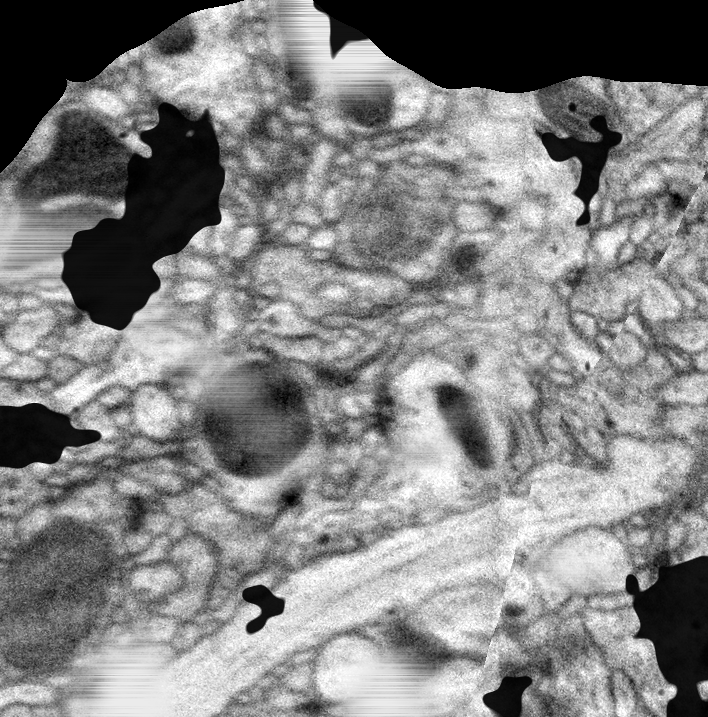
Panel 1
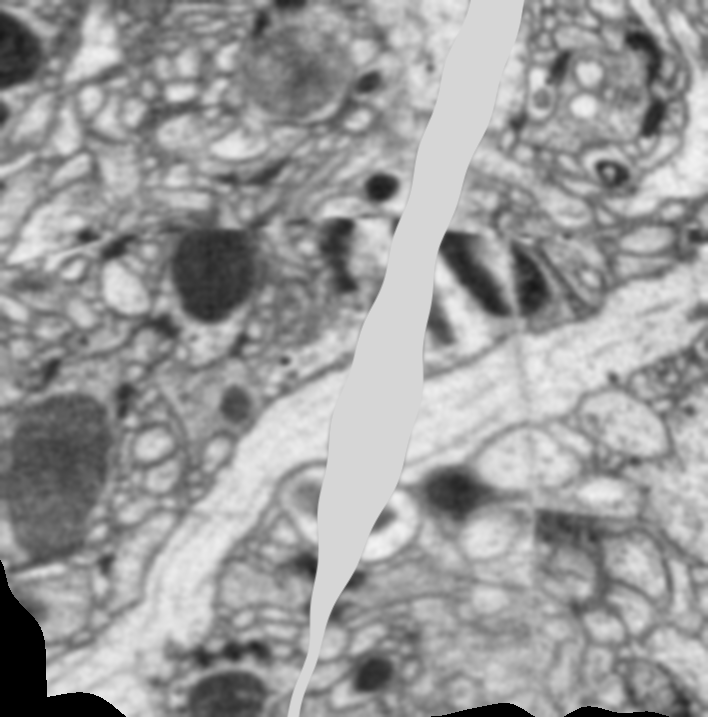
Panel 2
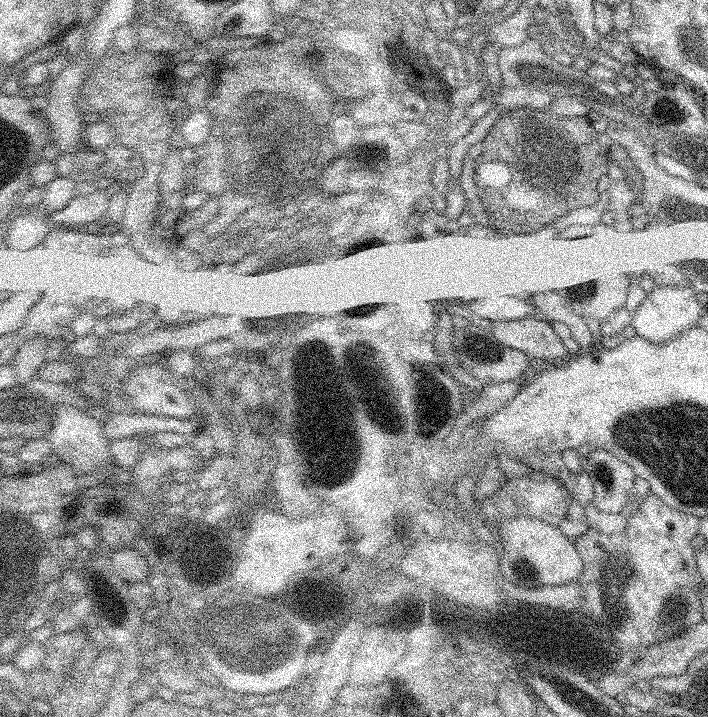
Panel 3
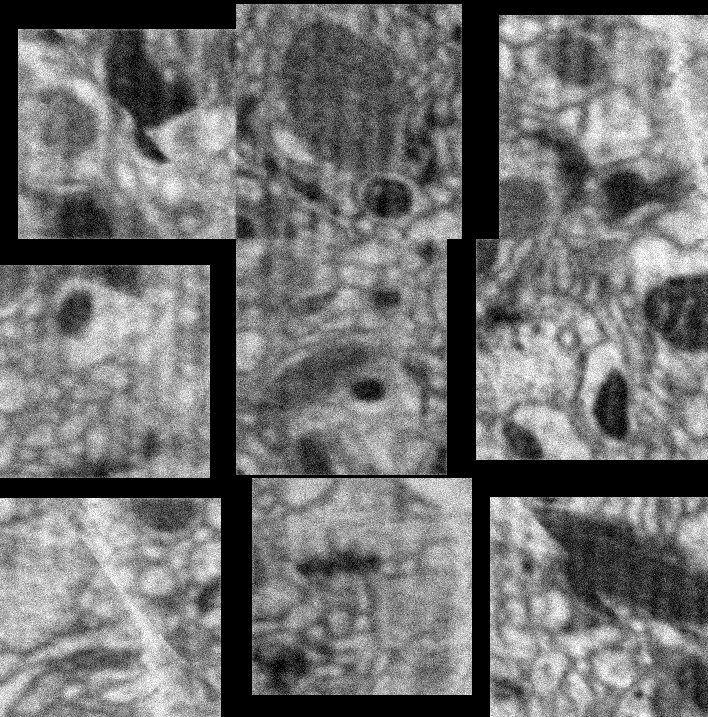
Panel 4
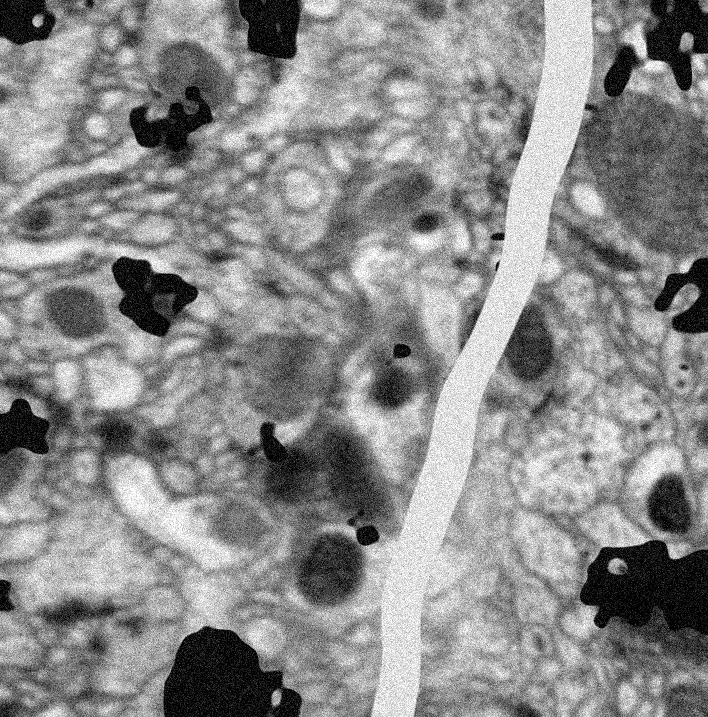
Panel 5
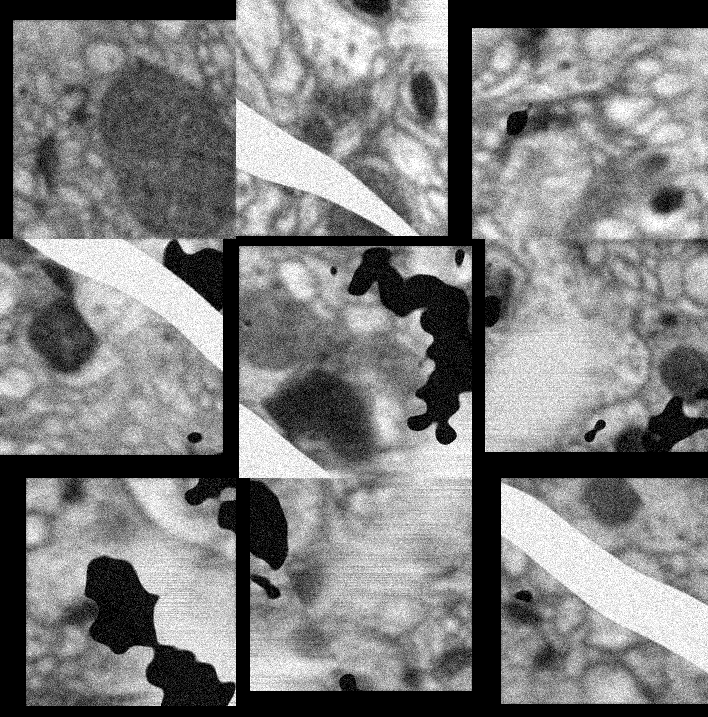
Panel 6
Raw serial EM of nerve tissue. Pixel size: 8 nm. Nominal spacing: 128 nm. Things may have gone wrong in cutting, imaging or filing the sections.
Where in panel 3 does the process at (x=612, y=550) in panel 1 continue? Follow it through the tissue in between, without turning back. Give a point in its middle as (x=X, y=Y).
(x=537, y=554)

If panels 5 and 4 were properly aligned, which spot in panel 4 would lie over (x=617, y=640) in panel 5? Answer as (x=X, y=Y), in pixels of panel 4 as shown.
(x=596, y=618)

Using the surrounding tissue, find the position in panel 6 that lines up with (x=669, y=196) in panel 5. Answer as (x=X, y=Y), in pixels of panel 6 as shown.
(x=172, y=175)

